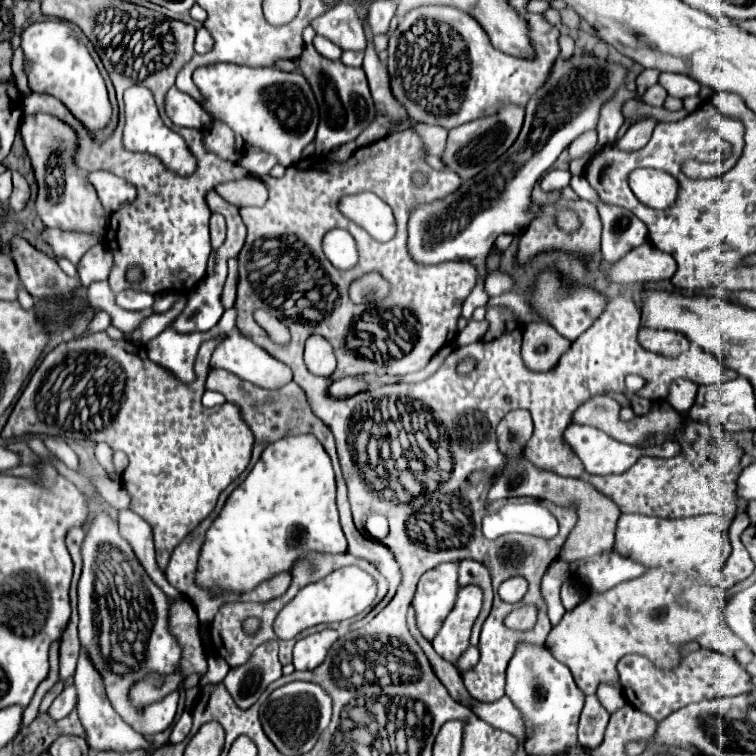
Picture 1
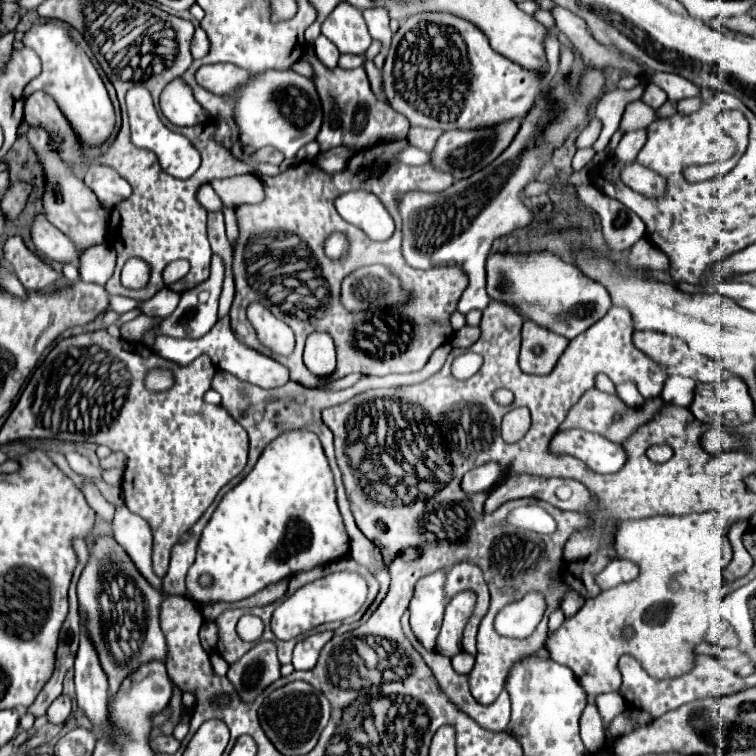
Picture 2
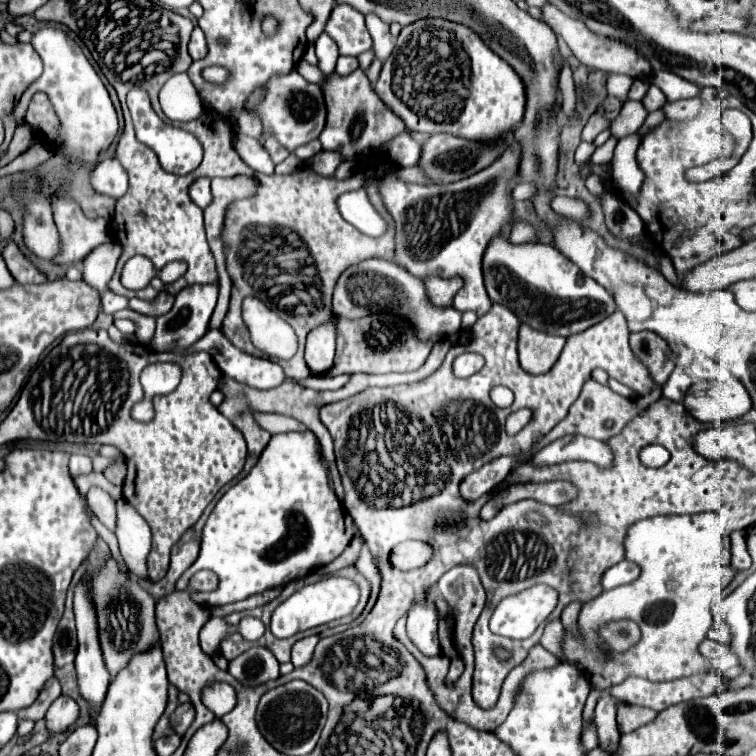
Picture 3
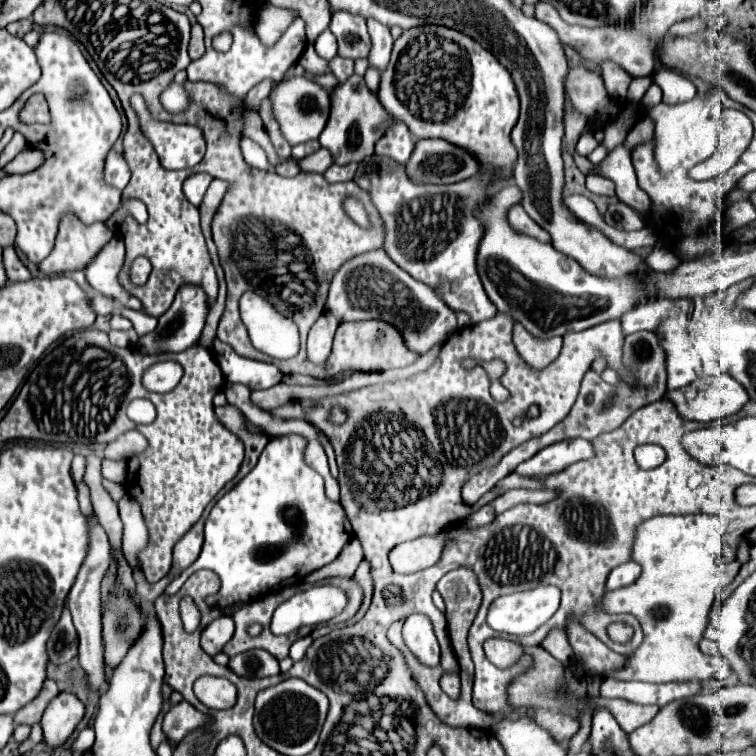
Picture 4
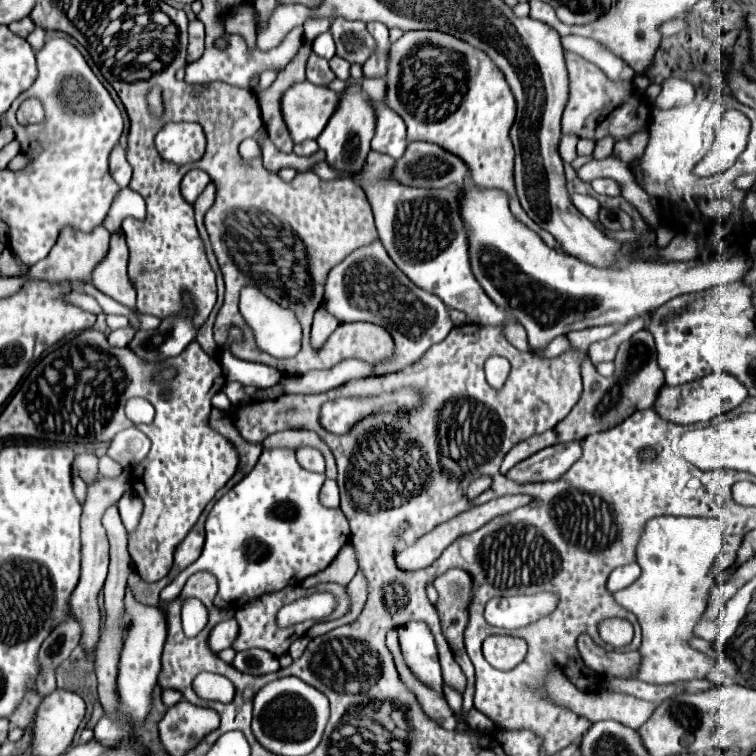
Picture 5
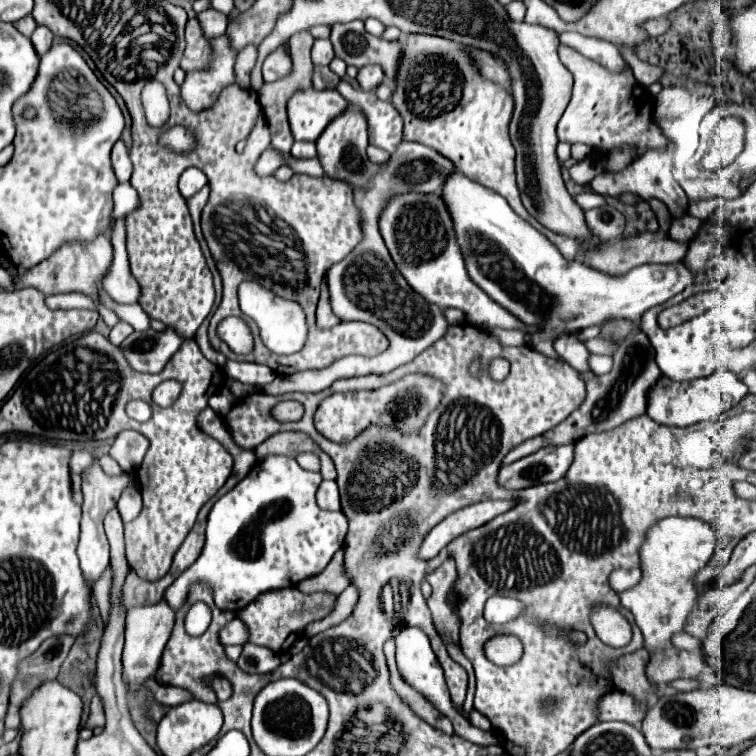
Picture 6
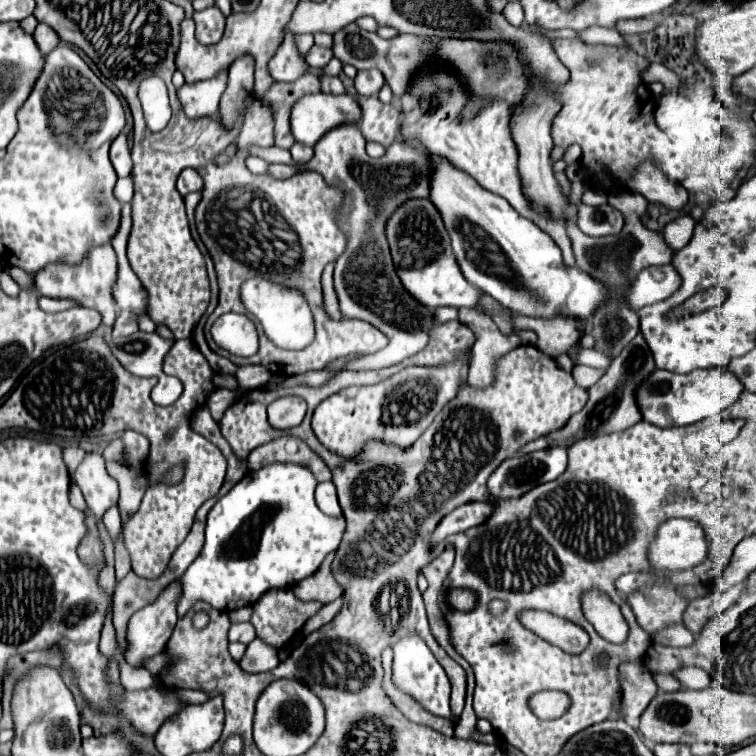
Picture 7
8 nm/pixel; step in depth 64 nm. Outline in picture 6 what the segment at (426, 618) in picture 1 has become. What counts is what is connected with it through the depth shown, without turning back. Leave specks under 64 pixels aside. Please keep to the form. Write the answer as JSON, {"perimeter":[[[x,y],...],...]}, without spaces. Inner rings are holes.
{"perimeter":[[[402,628],[402,632],[396,636],[396,664],[398,664],[398,672],[402,676],[402,680],[406,684],[410,684],[416,692],[420,692],[440,714],[448,716],[450,722],[454,724],[454,732],[474,744],[498,744],[498,738],[494,732],[484,732],[480,728],[474,728],[468,720],[464,720],[460,716],[460,712],[452,706],[452,702],[448,700],[448,686],[444,680],[444,672],[440,662],[436,660],[436,654],[430,648],[430,640],[428,636],[424,636],[424,632],[420,632],[420,628]]]}

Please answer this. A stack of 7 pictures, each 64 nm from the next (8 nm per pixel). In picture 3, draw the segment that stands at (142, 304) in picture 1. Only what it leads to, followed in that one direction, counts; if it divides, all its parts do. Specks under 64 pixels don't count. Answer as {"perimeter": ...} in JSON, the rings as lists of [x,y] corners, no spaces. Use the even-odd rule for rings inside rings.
{"perimeter":[[[104,292],[100,294],[100,302],[102,302],[102,312],[104,314],[114,314],[122,308],[128,308],[128,300],[124,296],[118,296],[114,292]]]}

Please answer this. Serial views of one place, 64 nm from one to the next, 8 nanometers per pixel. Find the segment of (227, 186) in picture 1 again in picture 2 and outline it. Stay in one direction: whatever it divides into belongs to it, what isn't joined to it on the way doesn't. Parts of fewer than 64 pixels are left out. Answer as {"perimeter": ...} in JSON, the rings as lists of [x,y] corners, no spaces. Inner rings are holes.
{"perimeter":[[[256,174],[212,180],[210,184],[212,184],[214,192],[220,196],[222,204],[228,208],[236,208],[236,206],[248,204],[248,202],[258,202],[264,196],[262,194],[264,188],[262,188],[260,178]]]}

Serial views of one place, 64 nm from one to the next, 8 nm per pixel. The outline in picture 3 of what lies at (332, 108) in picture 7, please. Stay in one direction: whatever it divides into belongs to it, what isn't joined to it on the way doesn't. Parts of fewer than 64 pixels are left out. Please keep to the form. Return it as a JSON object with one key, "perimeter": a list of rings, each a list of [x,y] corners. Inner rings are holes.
{"perimeter":[[[296,70],[276,76],[266,82],[266,96],[260,106],[252,110],[256,116],[260,116],[264,124],[264,132],[278,138],[278,142],[294,152],[294,148],[308,144],[310,140],[316,140],[324,128],[326,122],[326,104],[322,96],[322,88],[316,84],[310,84],[304,80]]]}

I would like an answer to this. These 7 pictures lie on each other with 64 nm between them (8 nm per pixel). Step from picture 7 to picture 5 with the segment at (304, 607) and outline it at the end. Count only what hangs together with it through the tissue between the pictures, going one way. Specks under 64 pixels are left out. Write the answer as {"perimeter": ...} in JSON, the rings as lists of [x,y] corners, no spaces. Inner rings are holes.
{"perimeter":[[[288,586],[288,588],[280,590],[280,592],[260,596],[260,598],[256,598],[256,600],[248,602],[246,606],[242,606],[242,608],[238,610],[238,614],[236,614],[236,620],[238,620],[238,624],[240,624],[240,636],[236,638],[236,642],[232,644],[232,648],[234,648],[234,650],[264,648],[264,650],[268,650],[268,652],[272,652],[272,654],[286,654],[288,648],[290,648],[290,644],[292,644],[296,638],[300,638],[300,636],[306,634],[306,630],[312,626],[312,620],[300,622],[300,624],[296,624],[296,626],[280,628],[280,626],[276,624],[276,614],[278,614],[278,610],[280,610],[282,606],[292,604],[294,600],[304,598],[304,596],[308,596],[308,594],[312,594],[312,592],[310,592],[310,590],[304,590],[302,586],[292,586],[292,588]]]}

